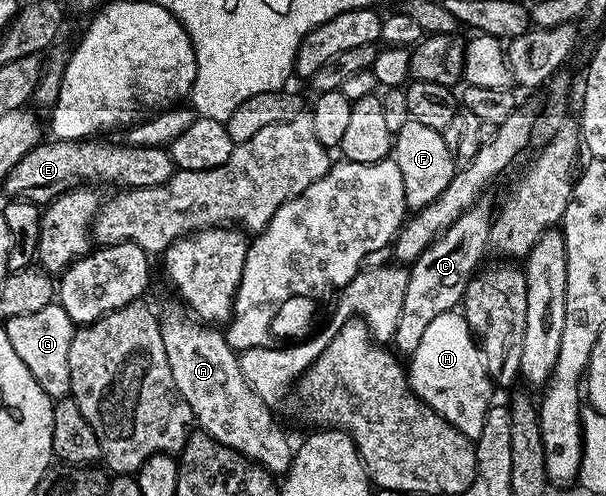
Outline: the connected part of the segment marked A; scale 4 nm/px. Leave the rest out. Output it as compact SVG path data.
M177 302L170 308L160 309L159 319L163 334L163 350L167 350L167 362L171 366L171 378L175 378L179 394L185 399L187 406L191 406L196 427L218 440L223 446L235 450L256 464L261 464L269 472L288 472L289 464L293 460L294 445L289 445L284 430L277 425L277 420L273 417L274 409L257 397L255 390L243 376L238 353L225 341L224 331L194 318L188 308Z

